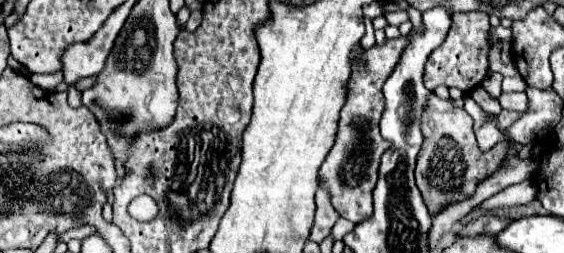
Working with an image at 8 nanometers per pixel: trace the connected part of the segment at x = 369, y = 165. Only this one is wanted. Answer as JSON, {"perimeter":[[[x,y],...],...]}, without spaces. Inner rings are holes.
{"perimeter":[[[407,37],[387,39],[383,45],[373,45],[371,49],[355,47],[351,51],[351,77],[349,77],[349,97],[341,109],[339,131],[335,145],[331,147],[327,159],[319,169],[319,181],[323,181],[323,189],[331,197],[331,205],[343,219],[351,219],[353,223],[361,223],[373,215],[373,189],[379,177],[381,155],[391,145],[379,133],[379,119],[385,109],[383,83],[387,75],[393,71],[399,61],[399,51],[403,51],[403,43]]]}

